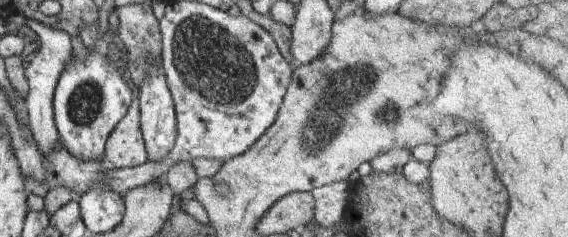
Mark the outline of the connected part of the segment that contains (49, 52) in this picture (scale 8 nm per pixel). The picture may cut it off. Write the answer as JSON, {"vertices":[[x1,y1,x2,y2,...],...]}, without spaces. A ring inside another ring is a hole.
{"vertices":[[31,18,26,19,26,25,35,31,39,37,40,46,35,54,28,59,29,66,25,69,25,76,29,86,29,92,24,99,29,111,27,112,29,115,28,128,41,153,45,156,47,153,52,152,60,138,54,122,54,92,64,65,72,57,71,36,63,30,55,30]]}

